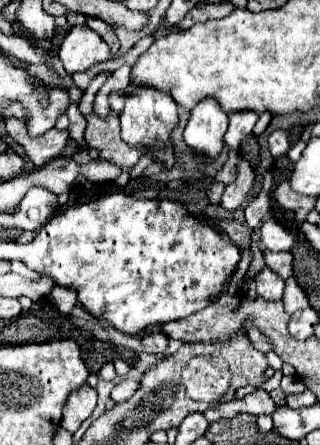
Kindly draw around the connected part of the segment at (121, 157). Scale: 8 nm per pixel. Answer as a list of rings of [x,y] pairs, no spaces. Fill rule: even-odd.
[[[95,113],[87,117],[87,129],[85,129],[85,141],[91,149],[99,151],[99,157],[125,169],[131,169],[139,157],[143,155],[143,149],[129,147],[119,137],[119,117],[109,115],[107,119],[99,119]]]

